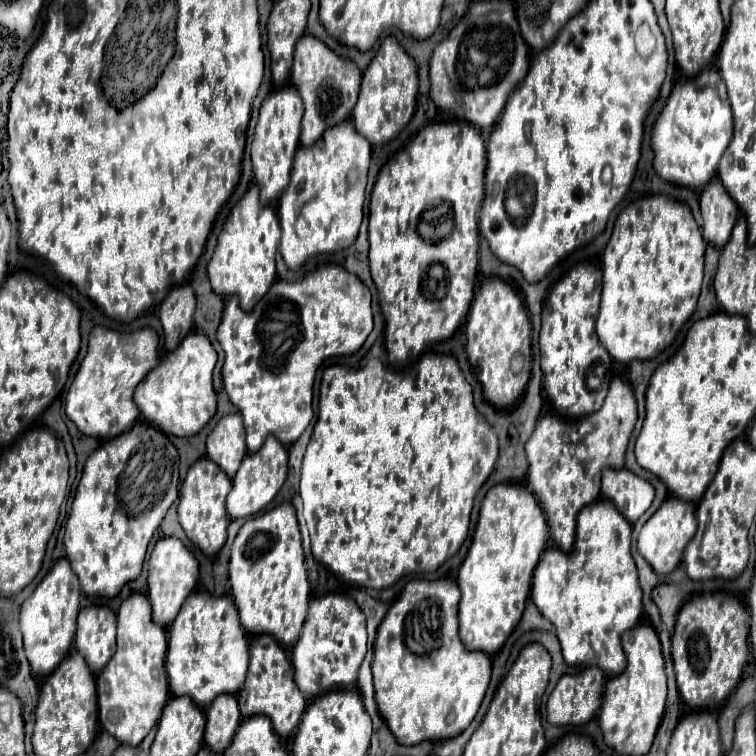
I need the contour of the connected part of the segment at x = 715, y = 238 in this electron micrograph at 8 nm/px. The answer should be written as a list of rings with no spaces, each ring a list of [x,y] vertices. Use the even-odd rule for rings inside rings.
[[[713,179],[709,187],[701,193],[701,211],[703,211],[703,239],[715,249],[723,249],[731,237],[731,229],[739,219],[737,203],[729,197],[719,179]]]

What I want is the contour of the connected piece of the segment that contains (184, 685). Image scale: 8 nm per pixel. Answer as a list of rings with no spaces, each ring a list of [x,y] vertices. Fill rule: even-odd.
[[[195,591],[185,599],[177,619],[169,627],[167,647],[167,677],[173,695],[191,697],[197,707],[207,709],[217,695],[237,695],[245,681],[249,665],[247,635],[239,623],[235,603],[229,597],[215,597]]]

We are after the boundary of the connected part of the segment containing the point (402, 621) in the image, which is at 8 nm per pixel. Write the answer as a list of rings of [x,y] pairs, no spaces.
[[[437,579],[437,581],[411,581],[409,583],[409,595],[407,595],[407,587],[403,589],[401,597],[391,605],[391,609],[387,611],[385,619],[381,621],[379,629],[377,629],[377,641],[375,641],[375,659],[373,659],[373,681],[375,681],[375,699],[377,699],[377,707],[381,711],[381,717],[387,721],[387,727],[391,729],[391,733],[395,735],[395,739],[401,745],[417,745],[421,741],[445,741],[451,737],[457,737],[459,733],[463,733],[469,723],[473,721],[473,717],[479,711],[479,705],[485,697],[485,691],[489,687],[489,679],[491,679],[491,659],[489,655],[481,655],[479,651],[465,651],[461,639],[459,639],[459,619],[457,619],[457,611],[459,611],[459,599],[461,599],[461,591],[457,587],[455,581],[451,579]]]

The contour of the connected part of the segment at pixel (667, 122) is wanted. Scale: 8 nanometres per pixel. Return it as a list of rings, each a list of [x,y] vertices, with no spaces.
[[[705,69],[701,75],[675,83],[671,97],[653,127],[653,167],[663,181],[679,187],[703,189],[715,175],[721,155],[733,135],[731,105],[723,93],[723,79],[715,69]]]

